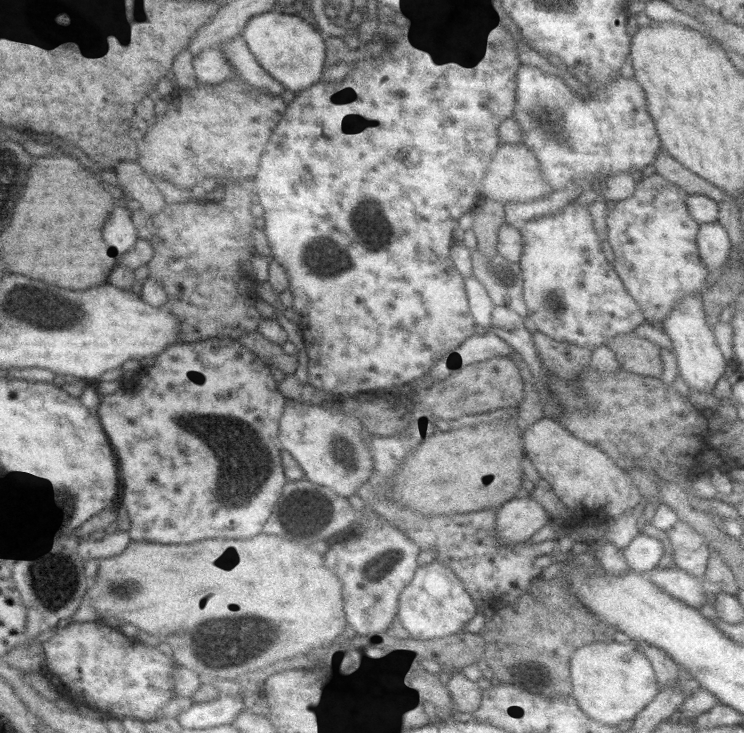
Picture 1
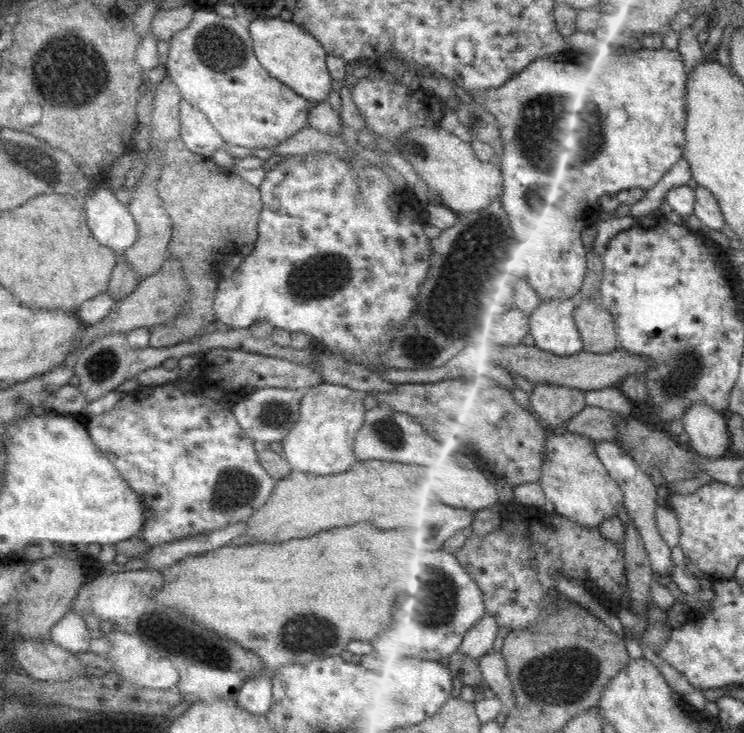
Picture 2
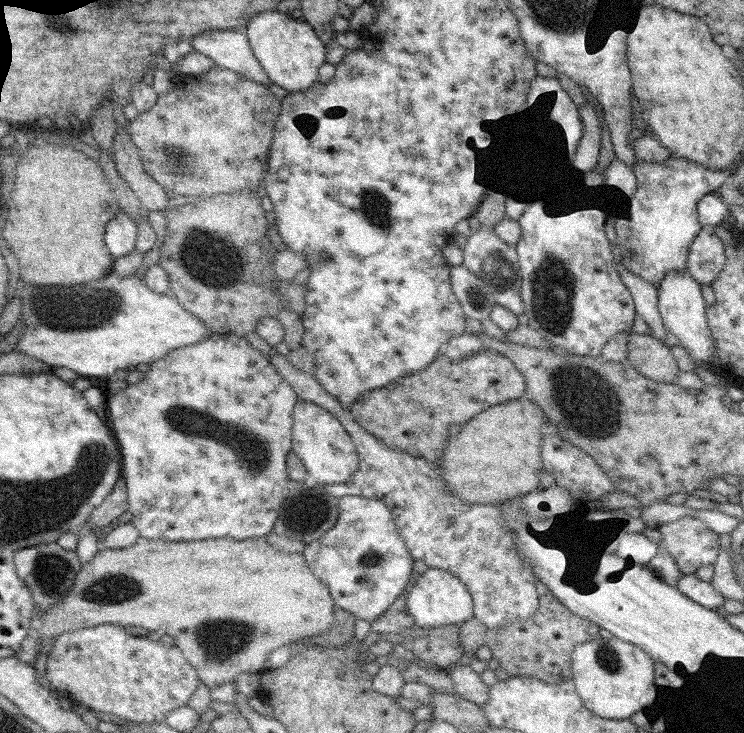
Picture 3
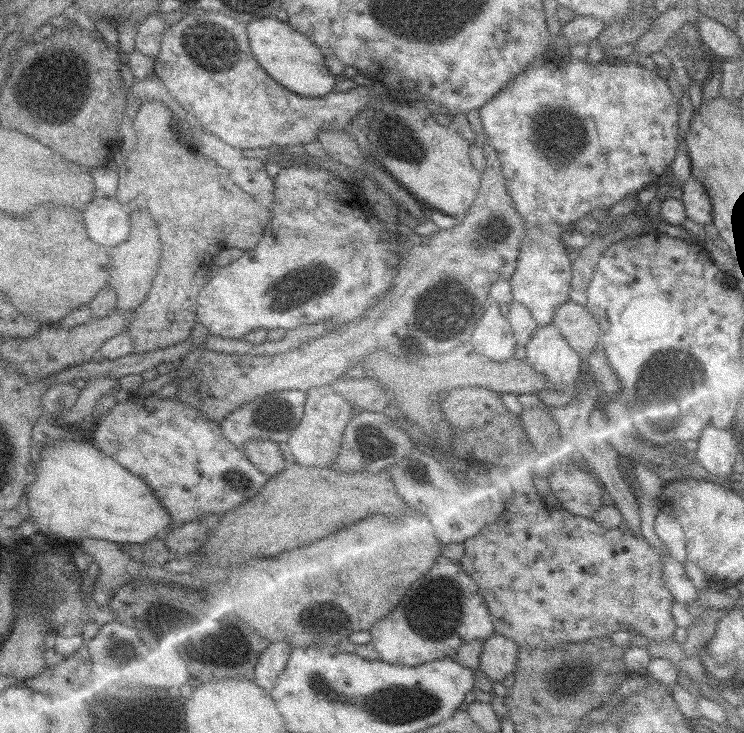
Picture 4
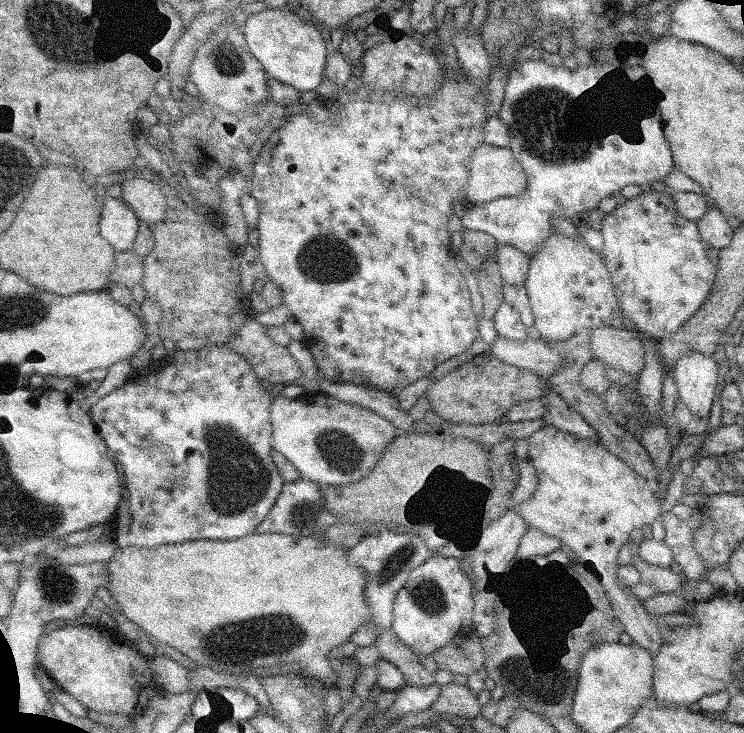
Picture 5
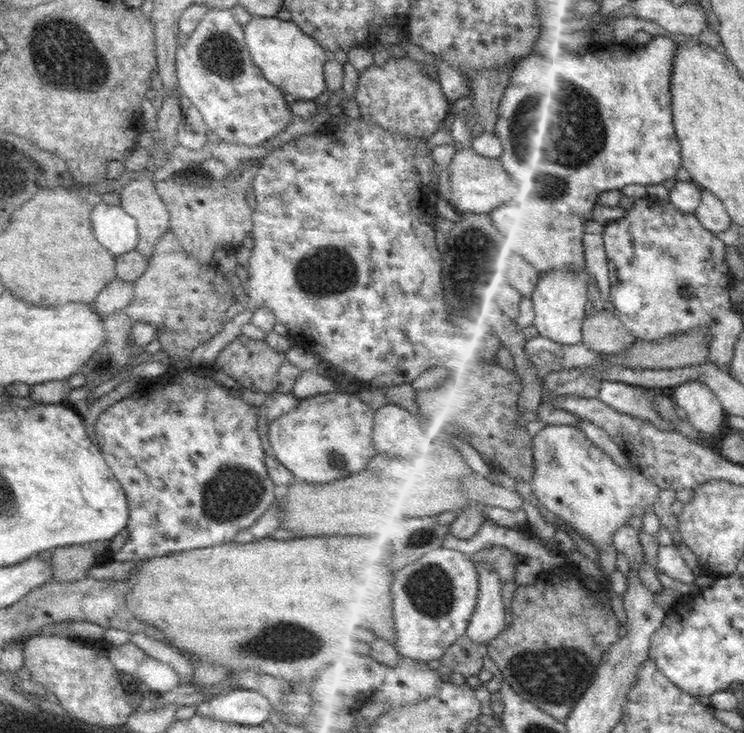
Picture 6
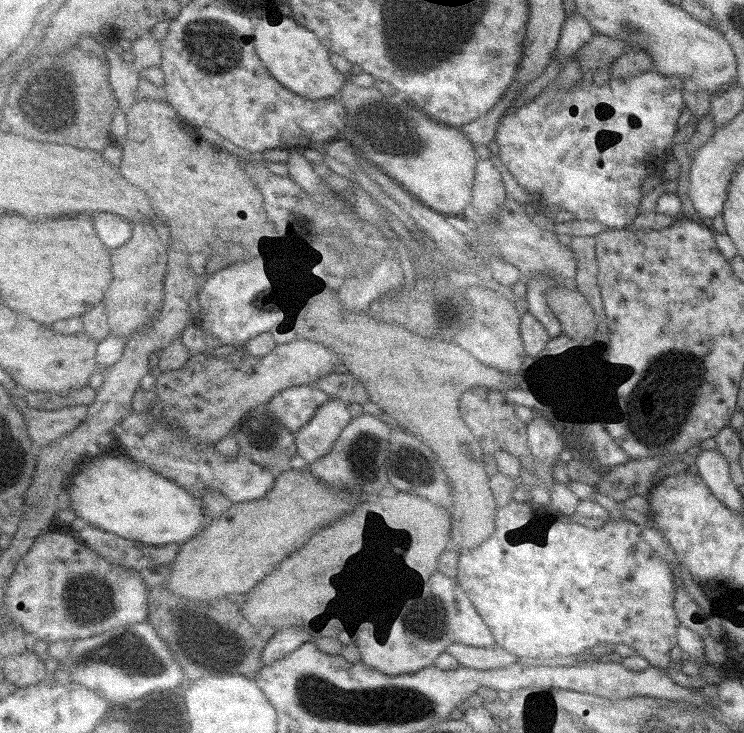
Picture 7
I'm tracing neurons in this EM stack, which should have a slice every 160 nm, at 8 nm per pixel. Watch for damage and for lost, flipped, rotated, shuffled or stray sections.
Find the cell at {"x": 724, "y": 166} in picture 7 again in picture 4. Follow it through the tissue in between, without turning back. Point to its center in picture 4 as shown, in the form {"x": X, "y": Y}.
{"x": 698, "y": 207}

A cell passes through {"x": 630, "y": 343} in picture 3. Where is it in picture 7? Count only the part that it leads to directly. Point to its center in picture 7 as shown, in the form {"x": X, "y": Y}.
{"x": 578, "y": 321}

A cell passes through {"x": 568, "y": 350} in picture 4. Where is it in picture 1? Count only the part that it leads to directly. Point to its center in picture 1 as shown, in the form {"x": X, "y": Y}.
{"x": 572, "y": 295}

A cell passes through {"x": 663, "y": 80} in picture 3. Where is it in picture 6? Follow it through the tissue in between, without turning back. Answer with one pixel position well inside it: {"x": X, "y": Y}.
{"x": 729, "y": 145}

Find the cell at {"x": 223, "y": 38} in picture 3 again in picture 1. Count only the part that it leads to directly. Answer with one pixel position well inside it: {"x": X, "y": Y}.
{"x": 243, "y": 60}

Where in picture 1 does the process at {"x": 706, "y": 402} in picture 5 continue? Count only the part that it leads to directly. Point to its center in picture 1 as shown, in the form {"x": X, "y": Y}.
{"x": 699, "y": 363}

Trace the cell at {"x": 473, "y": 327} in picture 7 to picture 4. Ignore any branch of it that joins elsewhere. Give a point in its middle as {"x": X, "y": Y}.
{"x": 494, "y": 338}

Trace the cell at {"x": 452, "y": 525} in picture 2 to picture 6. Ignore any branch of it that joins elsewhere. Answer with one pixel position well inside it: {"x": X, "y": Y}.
{"x": 413, "y": 538}

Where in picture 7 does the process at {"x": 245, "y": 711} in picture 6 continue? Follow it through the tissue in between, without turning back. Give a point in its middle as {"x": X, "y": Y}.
{"x": 287, "y": 641}

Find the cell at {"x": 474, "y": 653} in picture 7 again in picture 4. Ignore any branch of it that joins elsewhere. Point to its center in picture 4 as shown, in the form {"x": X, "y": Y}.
{"x": 497, "y": 659}

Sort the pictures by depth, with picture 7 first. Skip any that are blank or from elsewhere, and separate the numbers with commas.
7, 4, 2, 6, 5, 1, 3

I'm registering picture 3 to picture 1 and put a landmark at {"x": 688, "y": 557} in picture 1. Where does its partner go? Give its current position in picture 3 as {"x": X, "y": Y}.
{"x": 688, "y": 557}

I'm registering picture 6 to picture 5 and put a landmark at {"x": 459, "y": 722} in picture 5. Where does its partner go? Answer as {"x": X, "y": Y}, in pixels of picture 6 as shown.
{"x": 461, "y": 715}

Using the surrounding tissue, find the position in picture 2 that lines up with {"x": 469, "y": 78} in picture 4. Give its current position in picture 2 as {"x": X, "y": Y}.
{"x": 473, "y": 80}

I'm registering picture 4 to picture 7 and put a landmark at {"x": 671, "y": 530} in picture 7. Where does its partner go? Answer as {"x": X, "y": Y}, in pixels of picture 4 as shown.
{"x": 677, "y": 527}

